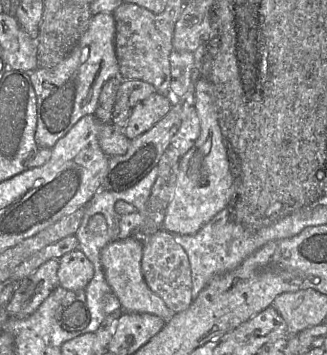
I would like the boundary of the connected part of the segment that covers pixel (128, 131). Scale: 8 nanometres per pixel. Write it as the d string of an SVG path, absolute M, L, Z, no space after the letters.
M154 93L136 104L123 129L124 135L133 140L148 131L170 111L173 101L169 94Z

